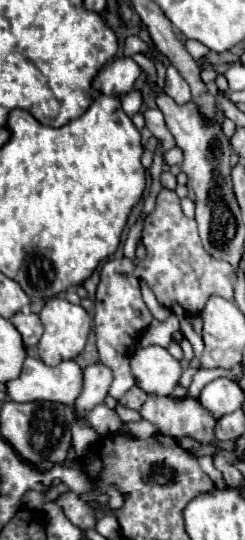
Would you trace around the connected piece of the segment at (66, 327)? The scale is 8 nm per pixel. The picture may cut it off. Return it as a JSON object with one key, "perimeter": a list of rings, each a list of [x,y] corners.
{"perimeter":[[[51,298],[45,302],[41,314],[41,324],[45,328],[41,340],[39,340],[39,356],[47,366],[57,366],[63,360],[73,360],[75,356],[81,354],[81,350],[85,348],[87,336],[91,332],[91,316],[77,304],[67,302],[65,298]]]}

